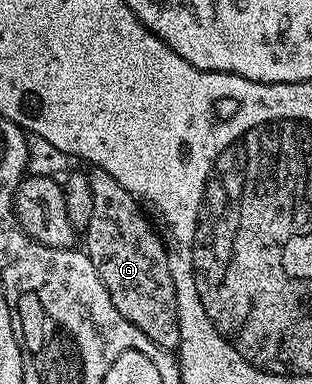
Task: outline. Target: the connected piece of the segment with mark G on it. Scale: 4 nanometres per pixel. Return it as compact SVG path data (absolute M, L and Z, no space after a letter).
M91 168L86 175L93 194L92 218L85 229L87 256L93 266L97 266L97 274L101 274L101 282L105 282L105 290L109 290L109 298L113 298L113 306L117 306L121 318L129 318L129 322L133 322L133 326L137 326L137 330L141 330L141 334L149 337L157 347L174 353L179 347L181 330L177 290L169 270L167 245L139 201L133 198L133 194L129 194L129 190L125 190L125 186L121 186L121 182L117 182L117 178L113 178L113 174L105 174L105 170L100 168Z

